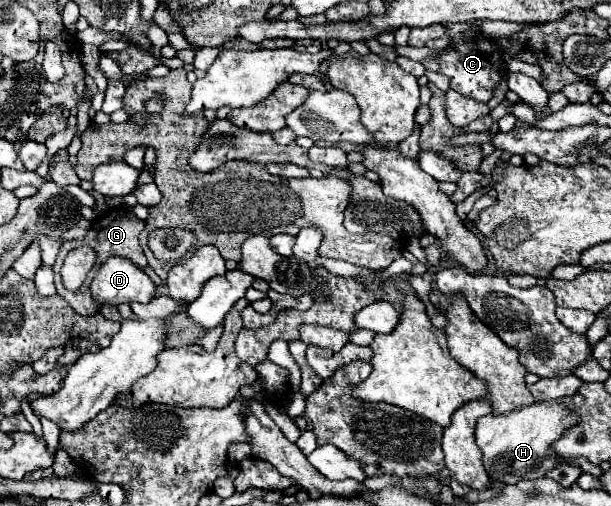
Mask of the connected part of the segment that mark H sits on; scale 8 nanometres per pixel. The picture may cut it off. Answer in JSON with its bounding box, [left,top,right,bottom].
[475,400,577,484]

